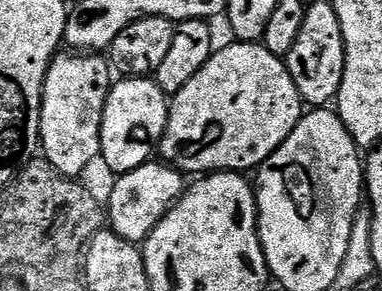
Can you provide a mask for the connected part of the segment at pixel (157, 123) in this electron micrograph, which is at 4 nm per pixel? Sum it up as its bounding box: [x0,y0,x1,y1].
[100,77,170,176]

